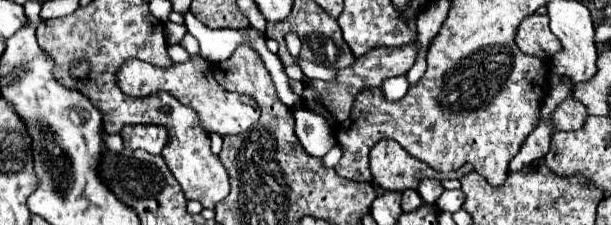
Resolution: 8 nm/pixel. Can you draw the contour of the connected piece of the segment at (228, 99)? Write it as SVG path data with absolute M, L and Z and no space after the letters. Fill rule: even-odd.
M193 56L189 62L175 64L167 70L155 68L141 60L127 60L117 76L119 76L117 82L121 84L121 90L125 94L157 94L159 90L169 90L169 94L175 94L175 98L179 98L181 102L185 102L187 106L193 106L193 110L199 114L203 128L207 132L217 132L221 136L245 132L249 126L253 126L259 120L259 114L261 114L253 98L223 90L213 78L211 66L205 64L199 56Z

